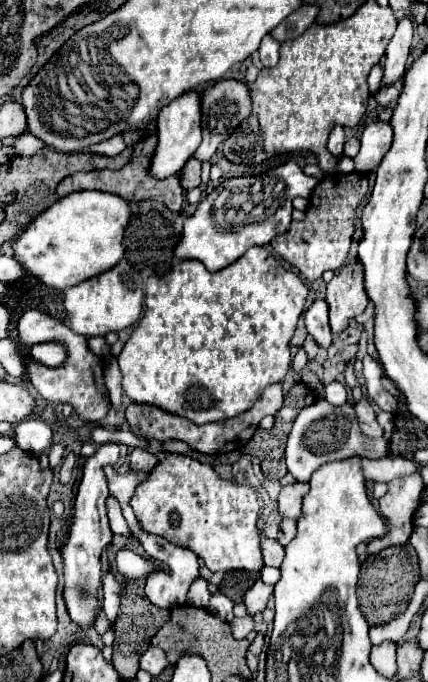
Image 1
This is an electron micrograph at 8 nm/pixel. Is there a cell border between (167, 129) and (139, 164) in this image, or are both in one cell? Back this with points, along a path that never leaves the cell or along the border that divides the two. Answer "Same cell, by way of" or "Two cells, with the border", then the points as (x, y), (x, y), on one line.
Two cells, with the border (157, 135), (157, 145), (152, 157), (150, 173), (154, 177), (157, 177), (161, 180), (167, 179), (172, 175), (179, 174)

